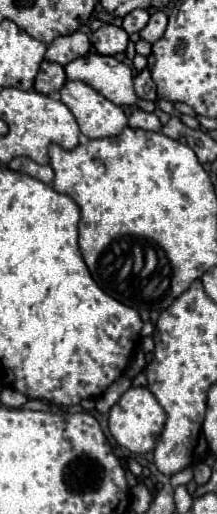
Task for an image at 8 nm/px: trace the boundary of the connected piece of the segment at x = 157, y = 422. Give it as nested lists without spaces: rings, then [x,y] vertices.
[[[131,387],[127,393],[123,393],[123,397],[119,399],[119,403],[115,403],[109,411],[109,431],[115,437],[115,441],[129,449],[131,453],[149,453],[155,449],[159,433],[163,431],[165,425],[165,409],[157,403],[157,399],[153,397],[153,393],[147,387]]]

